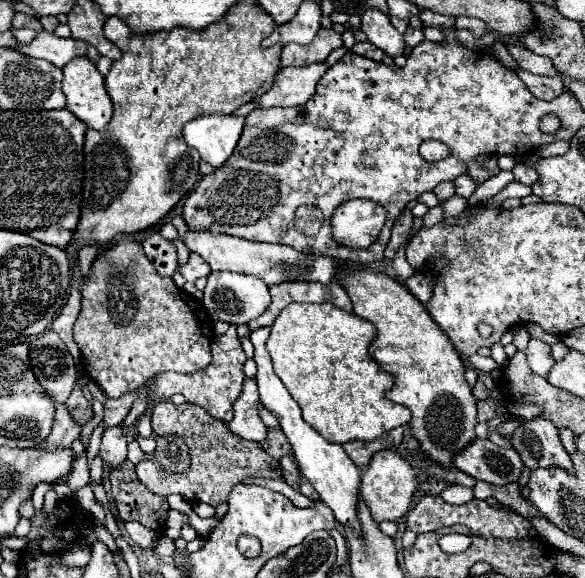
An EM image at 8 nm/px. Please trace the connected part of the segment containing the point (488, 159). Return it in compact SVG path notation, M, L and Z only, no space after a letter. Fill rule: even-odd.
M480 156L468 164L468 174L478 178L478 182L484 182L498 172L500 172L500 168L496 164L496 156Z

